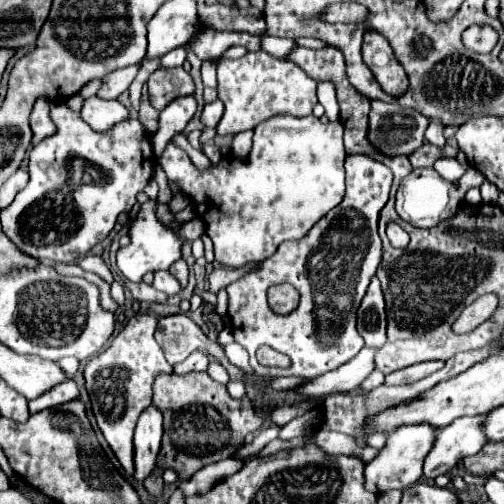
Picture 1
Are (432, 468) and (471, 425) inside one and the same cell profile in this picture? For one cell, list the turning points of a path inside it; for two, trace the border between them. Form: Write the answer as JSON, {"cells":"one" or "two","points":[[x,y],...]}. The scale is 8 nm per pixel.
{"cells":"one","points":[[441,452]]}

